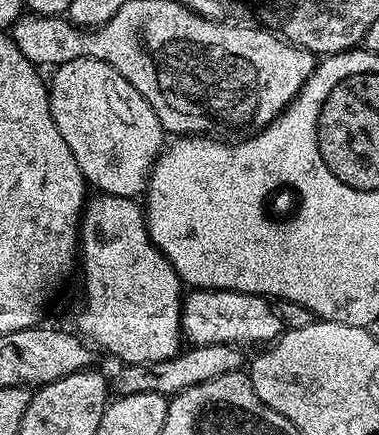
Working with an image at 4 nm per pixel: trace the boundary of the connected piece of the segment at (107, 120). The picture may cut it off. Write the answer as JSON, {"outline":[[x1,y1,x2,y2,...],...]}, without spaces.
{"outline":[[79,57,56,68,48,80,49,112,67,141,90,188,106,195,128,199,140,196,157,156,166,146,166,128,151,105,111,65,98,59]]}

